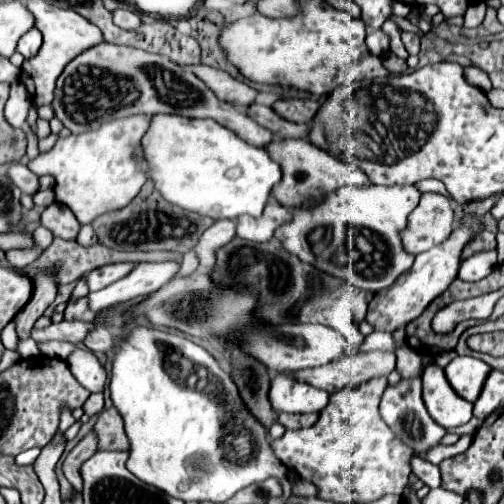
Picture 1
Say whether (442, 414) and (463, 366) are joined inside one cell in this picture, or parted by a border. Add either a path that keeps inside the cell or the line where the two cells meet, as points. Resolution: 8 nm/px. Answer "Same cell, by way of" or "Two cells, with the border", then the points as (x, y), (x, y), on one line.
Two cells, with the border (444, 369), (446, 379), (454, 388), (454, 391), (460, 397), (466, 399), (466, 401), (471, 401), (474, 404)

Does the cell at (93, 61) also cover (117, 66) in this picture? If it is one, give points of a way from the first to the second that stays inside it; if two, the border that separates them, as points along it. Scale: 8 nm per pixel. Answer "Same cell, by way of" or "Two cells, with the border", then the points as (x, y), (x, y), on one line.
Same cell, by way of (105, 62)

